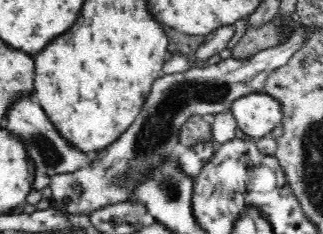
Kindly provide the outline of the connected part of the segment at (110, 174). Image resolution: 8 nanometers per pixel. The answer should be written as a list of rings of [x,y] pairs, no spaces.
[[[299,26],[296,34],[286,44],[261,50],[251,58],[225,58],[213,66],[191,67],[189,70],[183,70],[183,72],[165,74],[159,77],[152,87],[145,106],[143,106],[143,114],[139,114],[139,120],[135,122],[135,126],[131,126],[131,130],[127,130],[127,134],[123,134],[123,138],[119,138],[119,142],[113,142],[107,149],[101,150],[97,156],[93,156],[89,166],[75,170],[73,173],[62,173],[51,177],[49,186],[52,190],[52,205],[66,214],[81,214],[89,217],[89,214],[93,214],[105,206],[131,201],[137,186],[145,184],[166,163],[176,162],[178,153],[183,148],[180,144],[179,134],[181,134],[183,125],[189,118],[195,115],[209,118],[214,114],[229,110],[241,98],[262,93],[269,74],[274,73],[277,68],[285,66],[291,56],[306,42],[303,28]]]

